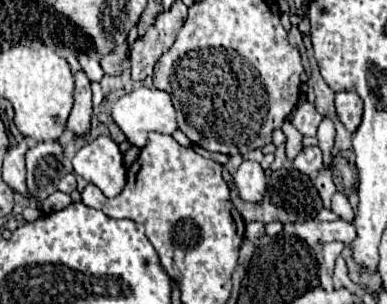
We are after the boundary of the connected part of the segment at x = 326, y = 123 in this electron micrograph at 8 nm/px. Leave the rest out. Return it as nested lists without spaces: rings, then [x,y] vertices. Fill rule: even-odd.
[[[323,119],[321,125],[319,125],[319,131],[317,131],[317,139],[319,139],[319,147],[323,149],[323,161],[325,161],[325,167],[331,165],[331,147],[333,147],[333,141],[335,141],[335,125],[331,119]]]

